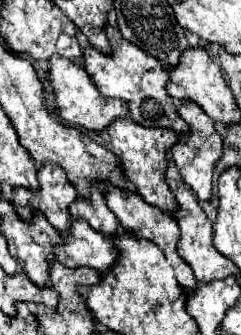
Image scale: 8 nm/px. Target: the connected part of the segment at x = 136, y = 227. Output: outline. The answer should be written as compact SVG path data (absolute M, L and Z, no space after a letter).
M107 188L105 200L107 200L109 208L113 210L113 214L119 218L119 224L121 224L127 232L131 232L137 240L151 240L151 242L155 242L159 248L163 248L167 260L169 260L169 262L173 264L173 268L175 268L175 278L177 278L179 286L181 286L185 292L193 292L193 290L199 286L197 280L193 280L193 272L189 272L189 266L187 266L187 264L177 256L177 252L175 252L175 250L177 250L177 242L179 242L179 228L177 228L177 222L175 222L169 214L161 212L159 208L149 206L139 194L133 194L133 192L121 190L121 188Z

